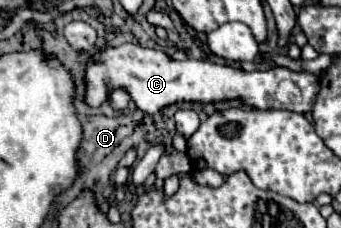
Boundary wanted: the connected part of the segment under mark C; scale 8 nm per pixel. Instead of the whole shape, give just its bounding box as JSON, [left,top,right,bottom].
[84,44,320,114]

